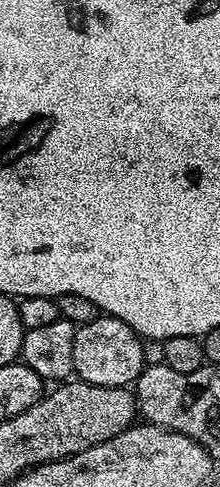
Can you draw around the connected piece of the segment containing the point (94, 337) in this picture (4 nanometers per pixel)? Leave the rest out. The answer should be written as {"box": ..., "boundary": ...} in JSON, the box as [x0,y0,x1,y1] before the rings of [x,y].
{"box":[73,314,143,388],"boundary":[[[100,314],[93,322],[80,324],[73,338],[74,375],[93,386],[125,388],[134,385],[143,373],[143,343],[141,337],[132,328],[125,326],[117,318]]]}

